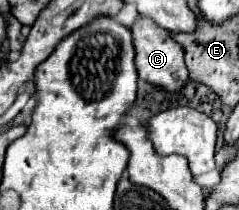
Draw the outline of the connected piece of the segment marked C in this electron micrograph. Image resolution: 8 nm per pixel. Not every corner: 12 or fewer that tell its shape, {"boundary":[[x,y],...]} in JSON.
{"boundary":[[157,23],[131,25],[139,77],[165,93],[187,83],[183,49]]}

